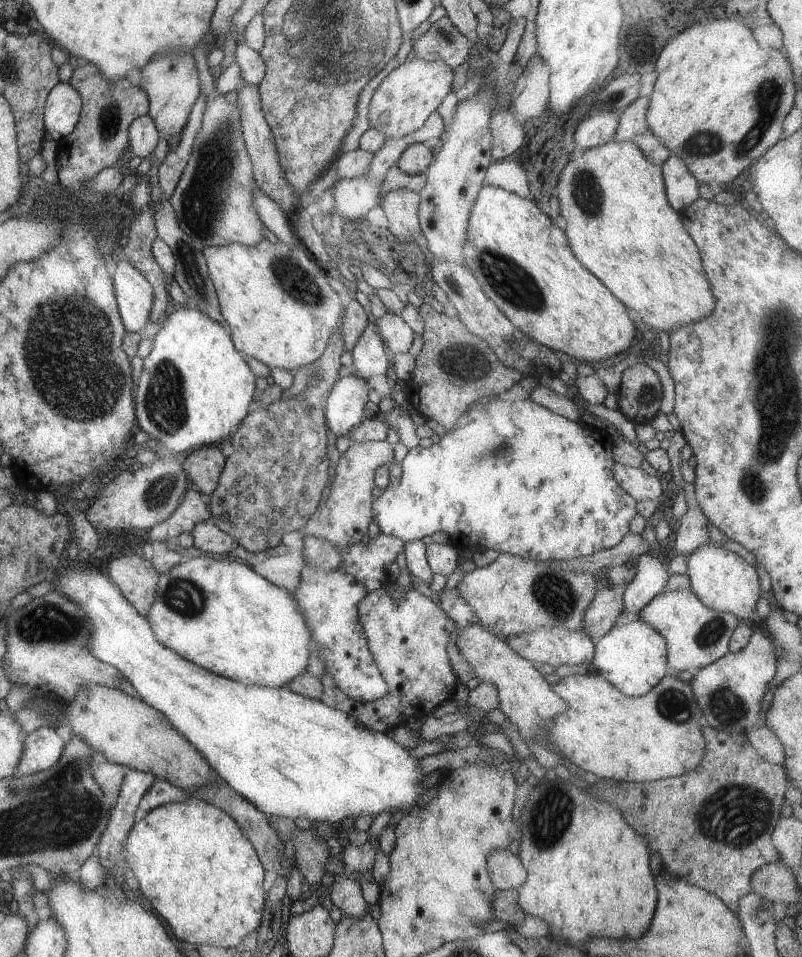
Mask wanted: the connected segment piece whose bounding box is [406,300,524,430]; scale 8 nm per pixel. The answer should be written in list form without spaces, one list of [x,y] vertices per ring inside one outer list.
[[[428,300],[418,312],[425,323],[424,343],[416,355],[406,393],[420,416],[453,430],[462,422],[472,402],[503,396],[524,377],[520,370],[501,364],[492,348],[488,348],[482,338],[469,332],[459,318],[450,318],[434,310]]]

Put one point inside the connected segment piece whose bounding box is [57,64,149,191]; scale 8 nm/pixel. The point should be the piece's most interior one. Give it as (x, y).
(100, 140)

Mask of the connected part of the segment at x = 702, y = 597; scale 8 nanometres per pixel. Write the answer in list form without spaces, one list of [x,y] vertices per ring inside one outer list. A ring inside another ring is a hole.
[[[713,542],[698,546],[687,558],[687,562],[686,574],[690,582],[690,590],[704,606],[719,612],[730,612],[740,621],[750,622],[754,616],[756,604],[762,596],[760,580],[754,567],[738,554],[730,552],[726,547],[719,547]]]

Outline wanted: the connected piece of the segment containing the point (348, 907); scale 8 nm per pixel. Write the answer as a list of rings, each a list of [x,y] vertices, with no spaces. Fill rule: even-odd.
[[[346,873],[339,875],[332,884],[330,898],[333,906],[339,908],[343,916],[350,916],[358,920],[370,911],[370,906],[367,905],[362,895],[359,880],[352,880]]]

